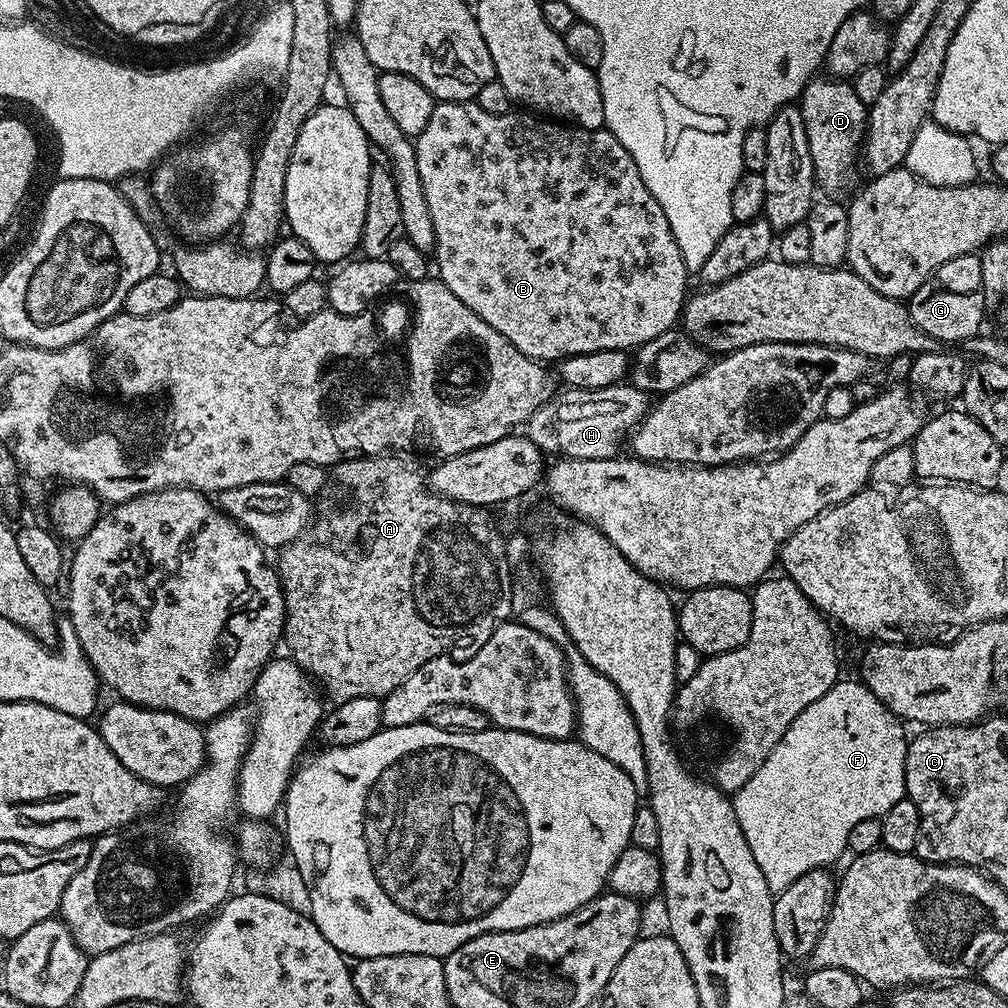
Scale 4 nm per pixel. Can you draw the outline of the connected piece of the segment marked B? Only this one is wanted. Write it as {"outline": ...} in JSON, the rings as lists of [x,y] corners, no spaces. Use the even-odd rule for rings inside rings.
{"outline":[[[440,102],[437,103],[434,114],[430,114],[426,130],[415,137],[418,173],[430,218],[434,222],[434,268],[435,271],[436,268],[440,271],[437,272],[438,279],[463,304],[470,306],[470,310],[478,314],[483,322],[488,322],[518,351],[534,361],[559,362],[565,356],[574,354],[629,346],[628,344],[639,346],[650,342],[650,338],[658,338],[658,334],[673,331],[684,310],[684,287],[688,284],[690,273],[670,230],[670,222],[666,222],[666,214],[662,214],[662,206],[658,206],[654,194],[646,190],[646,182],[642,182],[642,174],[638,174],[634,158],[626,154],[626,146],[622,146],[622,142],[618,142],[618,138],[614,138],[614,134],[605,127],[578,128],[536,114],[524,115],[528,116],[515,116],[515,111],[512,110],[506,113],[487,113],[476,102]]]}

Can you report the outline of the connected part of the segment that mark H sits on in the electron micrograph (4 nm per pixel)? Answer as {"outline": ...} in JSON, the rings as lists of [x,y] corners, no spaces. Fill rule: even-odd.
{"outline":[[[621,382],[610,387],[591,388],[590,391],[566,388],[554,393],[532,414],[524,426],[524,432],[543,453],[550,456],[554,454],[553,456],[569,460],[610,460],[619,453],[618,446],[624,434],[626,436],[643,420],[648,409],[646,400],[648,400],[648,394],[628,382]]]}

